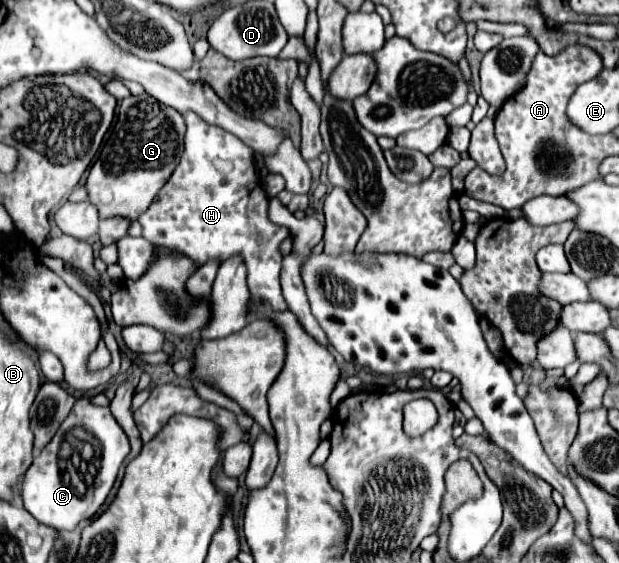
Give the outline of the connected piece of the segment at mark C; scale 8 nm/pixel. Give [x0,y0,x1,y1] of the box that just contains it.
[22,398,130,530]

